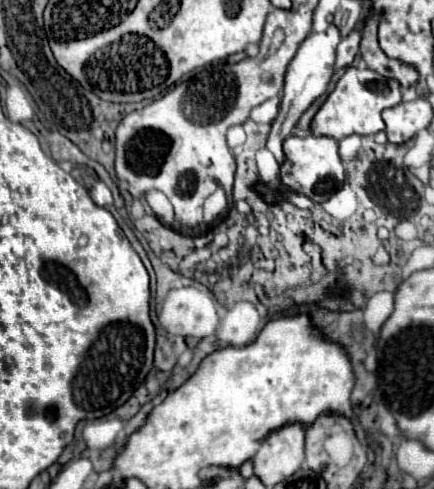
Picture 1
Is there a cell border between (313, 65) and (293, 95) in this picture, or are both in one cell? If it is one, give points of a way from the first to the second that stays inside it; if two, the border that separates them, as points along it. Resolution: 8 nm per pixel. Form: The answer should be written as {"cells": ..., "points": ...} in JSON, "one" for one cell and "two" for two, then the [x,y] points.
{"cells":"one","points":[[289,91]]}

